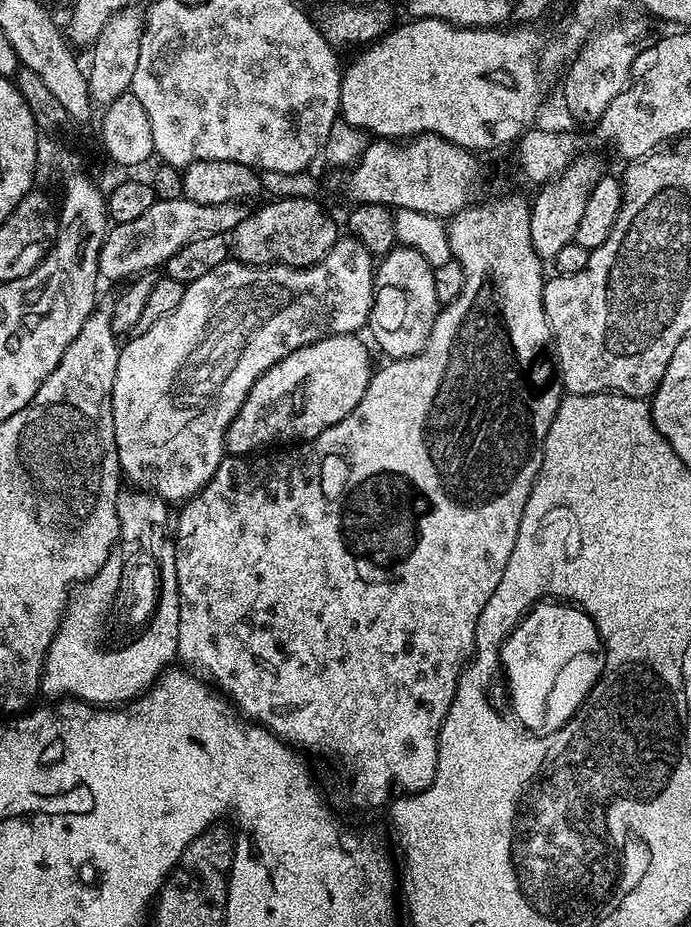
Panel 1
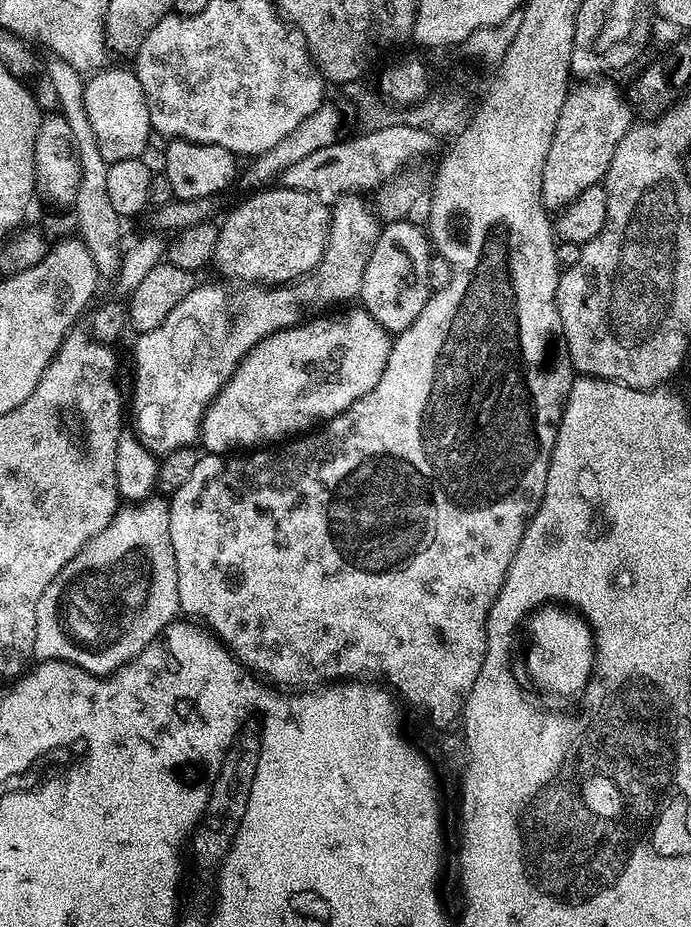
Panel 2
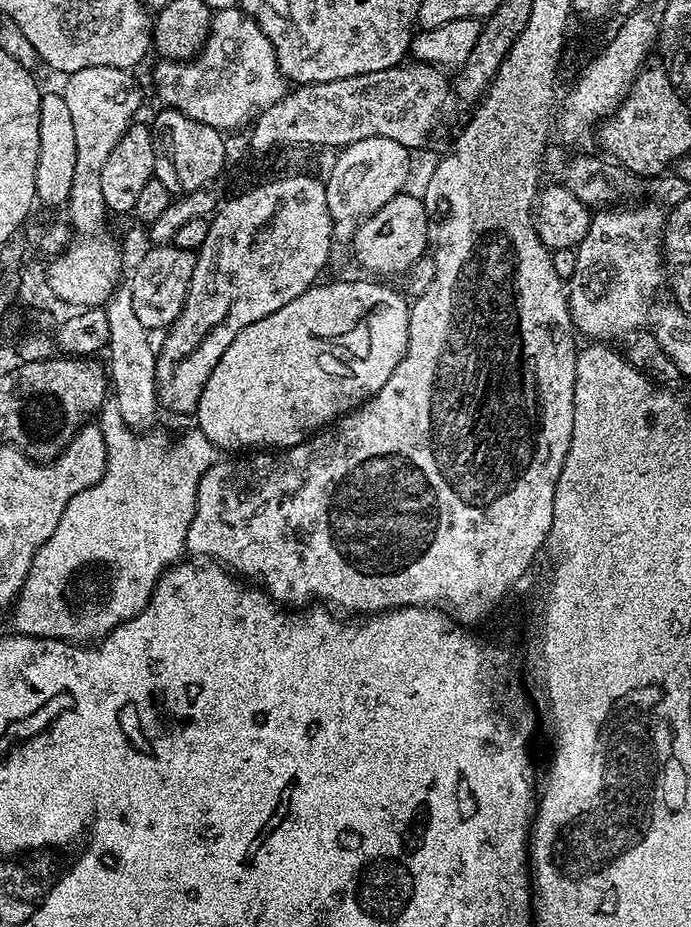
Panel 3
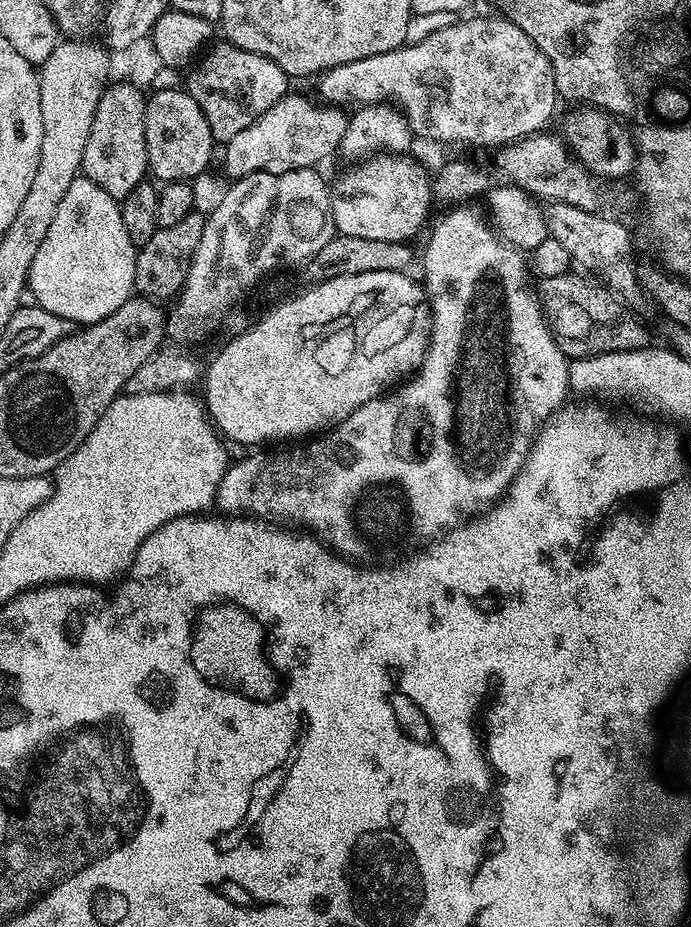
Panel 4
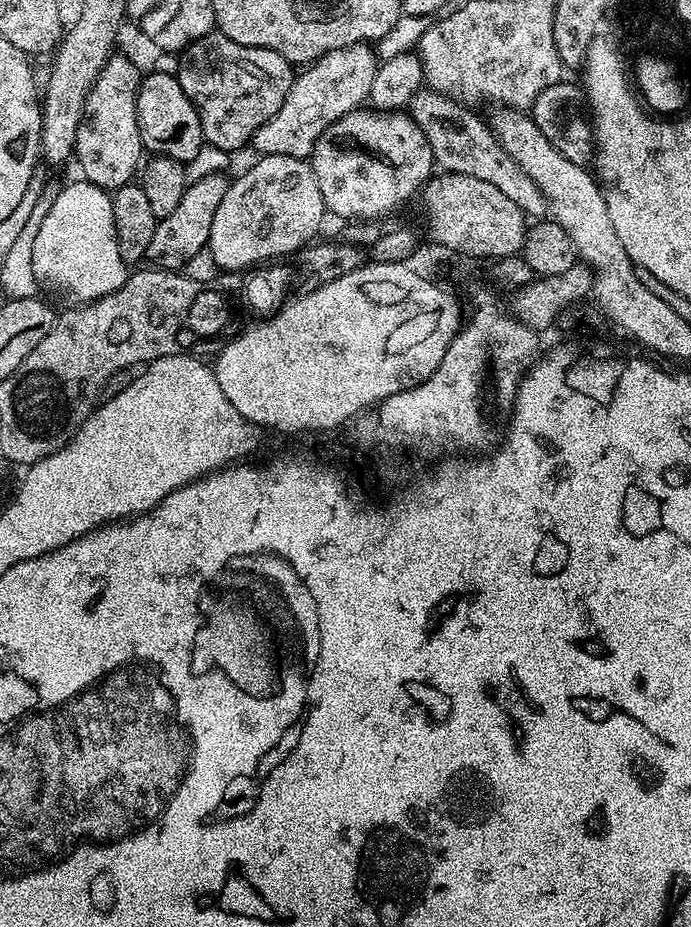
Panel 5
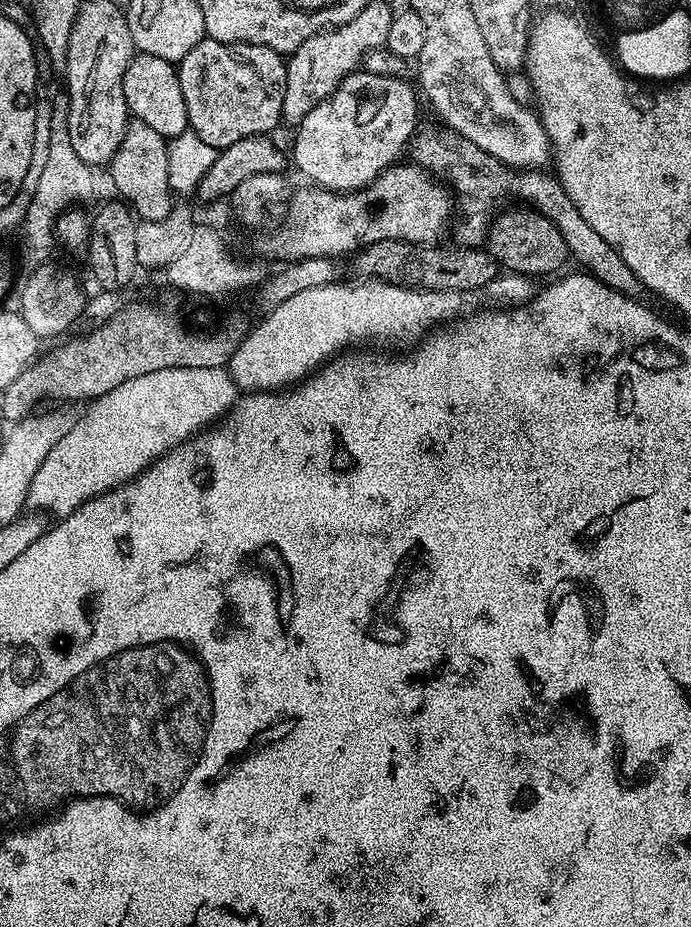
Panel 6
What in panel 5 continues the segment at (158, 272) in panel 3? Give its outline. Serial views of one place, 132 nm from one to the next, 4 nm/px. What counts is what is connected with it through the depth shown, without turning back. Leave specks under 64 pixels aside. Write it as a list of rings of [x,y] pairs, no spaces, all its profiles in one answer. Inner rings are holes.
[[[217,174],[189,183],[178,207],[156,225],[146,257],[149,265],[165,270],[184,270],[196,254],[207,249],[210,226],[214,222],[214,210],[218,210],[218,202],[222,202],[229,186],[229,181],[223,178],[223,175]]]

